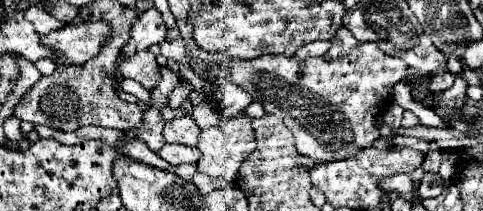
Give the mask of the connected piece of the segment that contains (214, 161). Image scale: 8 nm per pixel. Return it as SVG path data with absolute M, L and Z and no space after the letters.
M240 113L238 117L226 117L222 125L202 129L200 141L198 141L198 149L202 151L202 159L198 161L196 167L200 173L206 173L210 177L220 177L226 183L234 183L238 179L240 163L250 155L250 151L254 147L256 147L256 141L254 141L248 117L244 113Z

